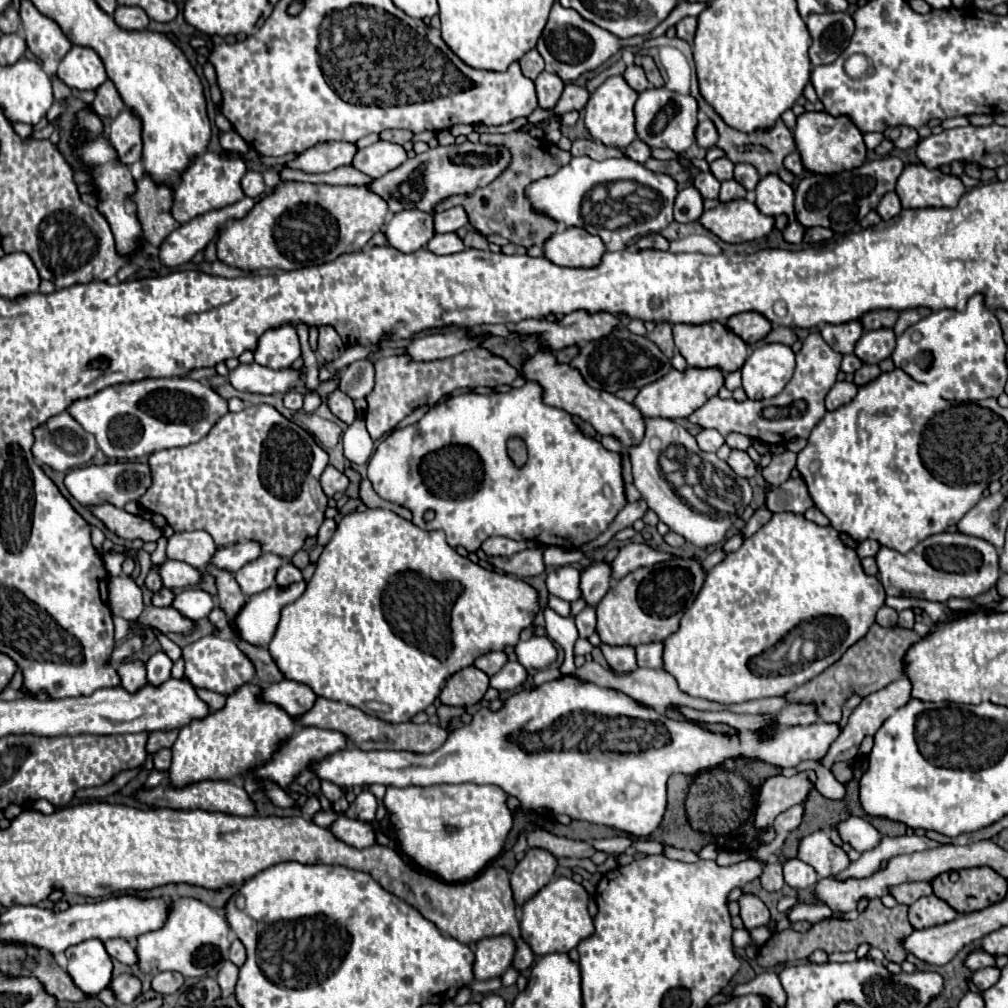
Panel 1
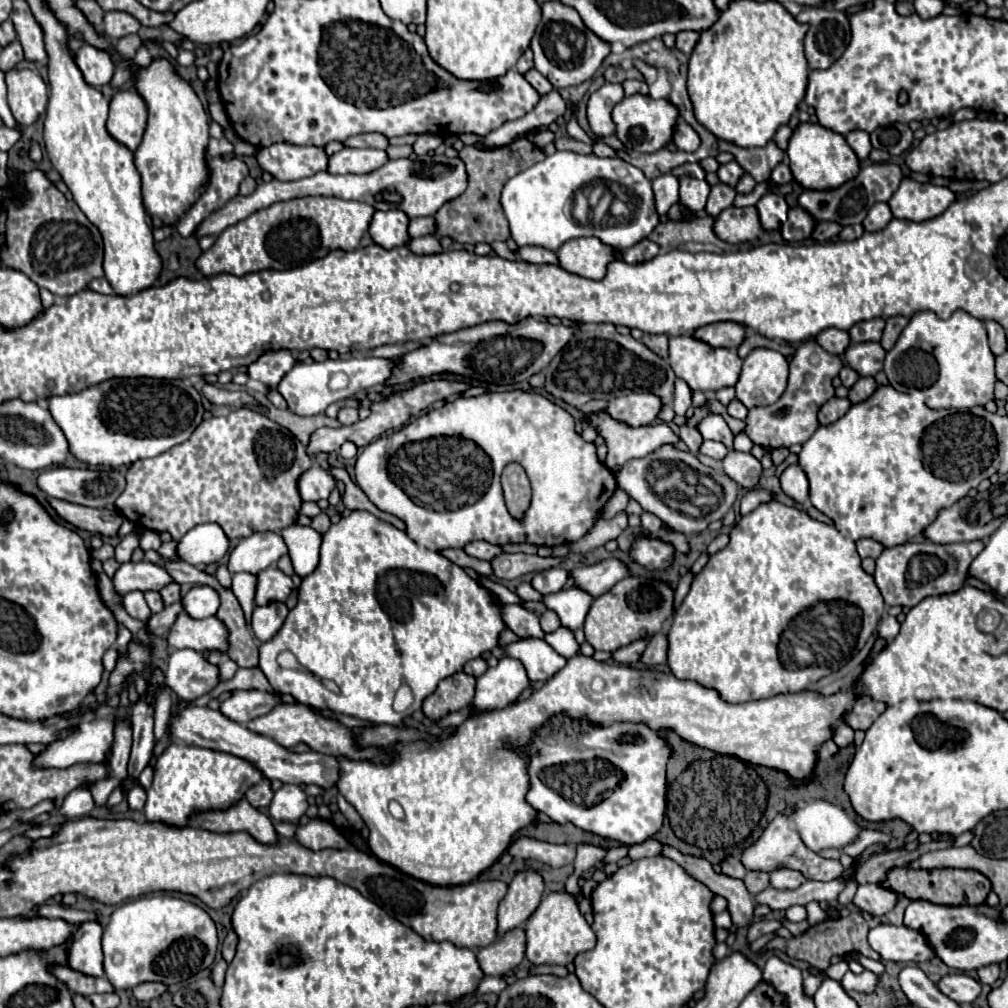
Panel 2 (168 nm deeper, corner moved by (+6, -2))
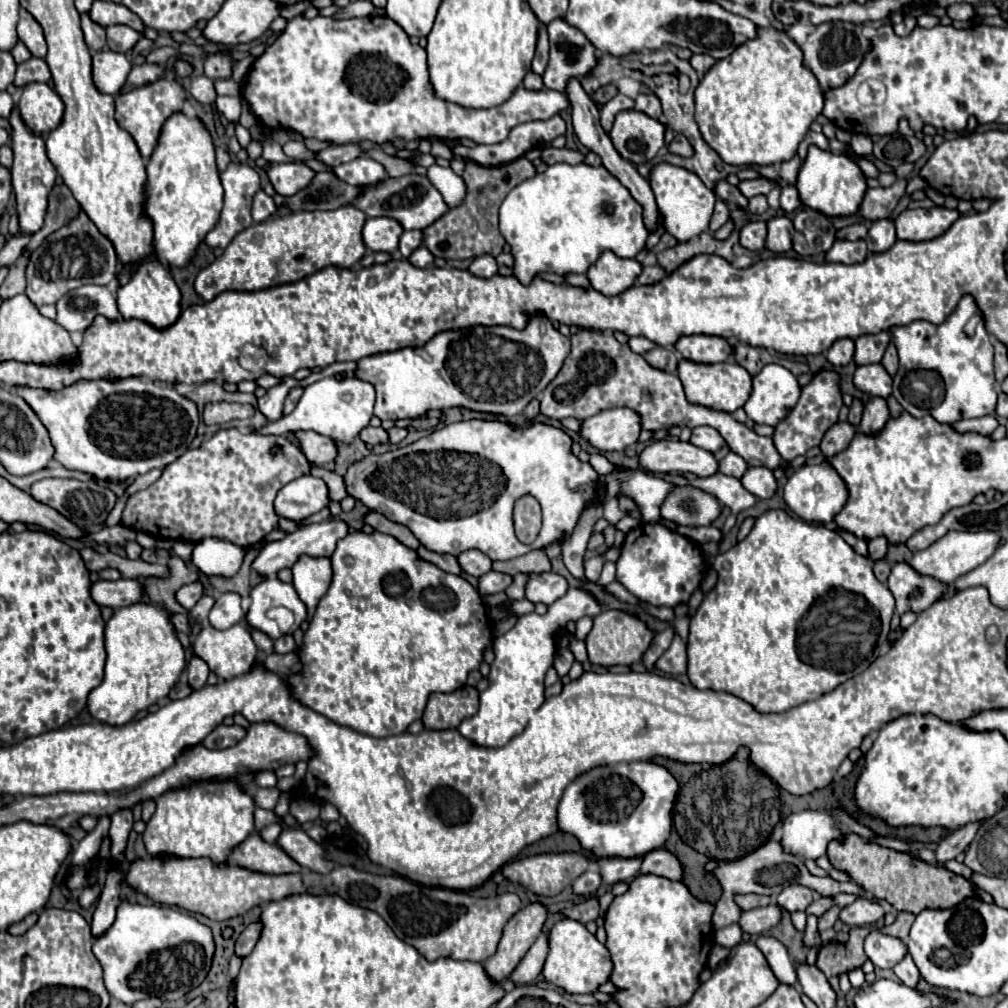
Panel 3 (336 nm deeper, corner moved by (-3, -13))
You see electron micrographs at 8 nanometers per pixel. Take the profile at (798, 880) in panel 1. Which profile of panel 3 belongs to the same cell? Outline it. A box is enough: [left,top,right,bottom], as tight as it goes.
[777,884,813,912]

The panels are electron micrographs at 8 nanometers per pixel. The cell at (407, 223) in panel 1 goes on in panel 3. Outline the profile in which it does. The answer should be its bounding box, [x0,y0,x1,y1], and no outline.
[363,218,403,254]

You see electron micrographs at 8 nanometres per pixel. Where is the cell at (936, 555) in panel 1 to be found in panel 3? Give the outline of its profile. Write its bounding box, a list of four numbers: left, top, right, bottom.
[889,562,949,614]

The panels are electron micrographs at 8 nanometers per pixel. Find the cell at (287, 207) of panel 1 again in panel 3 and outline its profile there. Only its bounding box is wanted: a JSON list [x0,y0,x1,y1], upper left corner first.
[195,206,367,300]

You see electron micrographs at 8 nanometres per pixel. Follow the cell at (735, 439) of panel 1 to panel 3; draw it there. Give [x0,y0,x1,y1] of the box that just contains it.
[689,426,725,454]

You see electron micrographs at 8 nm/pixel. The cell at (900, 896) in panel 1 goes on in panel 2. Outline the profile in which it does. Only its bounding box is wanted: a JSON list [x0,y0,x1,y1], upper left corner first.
[852,883,898,915]

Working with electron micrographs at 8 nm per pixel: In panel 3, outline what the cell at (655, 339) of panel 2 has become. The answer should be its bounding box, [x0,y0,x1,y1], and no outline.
[643,346,677,374]

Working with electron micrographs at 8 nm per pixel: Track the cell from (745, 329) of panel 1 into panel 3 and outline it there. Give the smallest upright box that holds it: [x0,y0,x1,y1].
[675,336,733,364]

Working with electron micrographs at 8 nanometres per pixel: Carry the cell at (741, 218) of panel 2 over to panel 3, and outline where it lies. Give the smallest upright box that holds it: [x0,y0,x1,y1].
[739,220,767,250]

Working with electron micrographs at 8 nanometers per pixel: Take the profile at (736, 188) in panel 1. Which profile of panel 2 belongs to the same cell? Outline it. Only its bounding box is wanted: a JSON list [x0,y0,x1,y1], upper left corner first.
[706,183,736,217]

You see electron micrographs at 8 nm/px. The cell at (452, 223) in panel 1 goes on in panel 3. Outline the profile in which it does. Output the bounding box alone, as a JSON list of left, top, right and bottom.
[399,230,423,258]

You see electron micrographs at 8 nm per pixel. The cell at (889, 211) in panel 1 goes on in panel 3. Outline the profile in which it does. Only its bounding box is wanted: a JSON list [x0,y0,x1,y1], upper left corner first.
[865,220,897,252]

